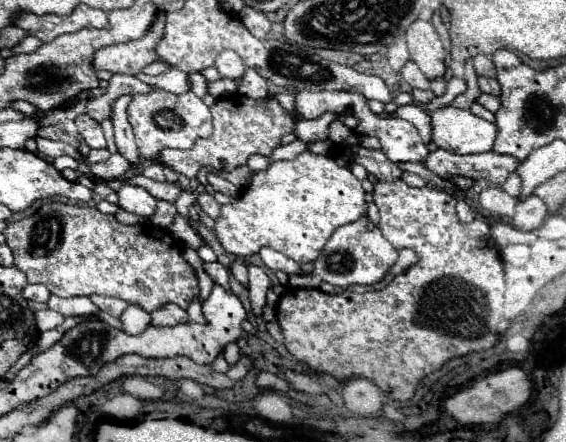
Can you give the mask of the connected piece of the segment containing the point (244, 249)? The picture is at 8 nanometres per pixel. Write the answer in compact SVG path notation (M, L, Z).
M306 150L292 160L276 161L266 171L254 173L252 183L242 191L238 201L222 205L222 217L220 221L216 219L216 237L228 253L240 257L256 255L262 247L270 247L298 263L308 263L320 255L334 229L366 217L366 209L366 191L349 168L338 165L330 155L316 155Z

